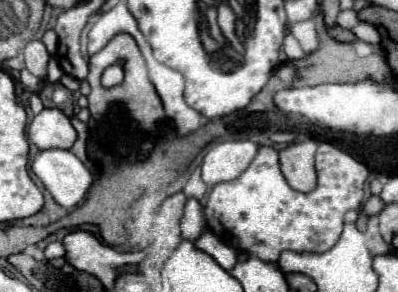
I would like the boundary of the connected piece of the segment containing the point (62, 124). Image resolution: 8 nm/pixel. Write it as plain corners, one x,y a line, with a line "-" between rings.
43,108
31,120
29,130
27,130
27,138
39,150
51,150
51,148
69,150
77,140
77,132
71,126
71,120
63,110

